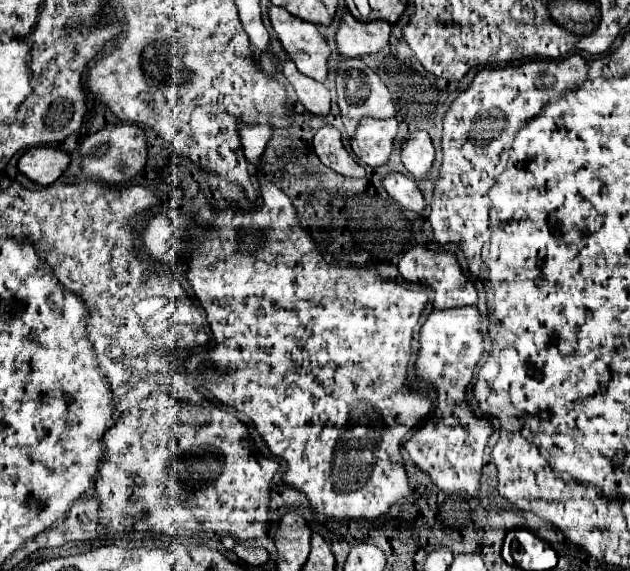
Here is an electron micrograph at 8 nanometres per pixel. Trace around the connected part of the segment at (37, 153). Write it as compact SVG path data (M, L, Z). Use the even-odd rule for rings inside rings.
M33 147L19 159L19 171L37 185L51 185L69 165L69 155L51 147Z

